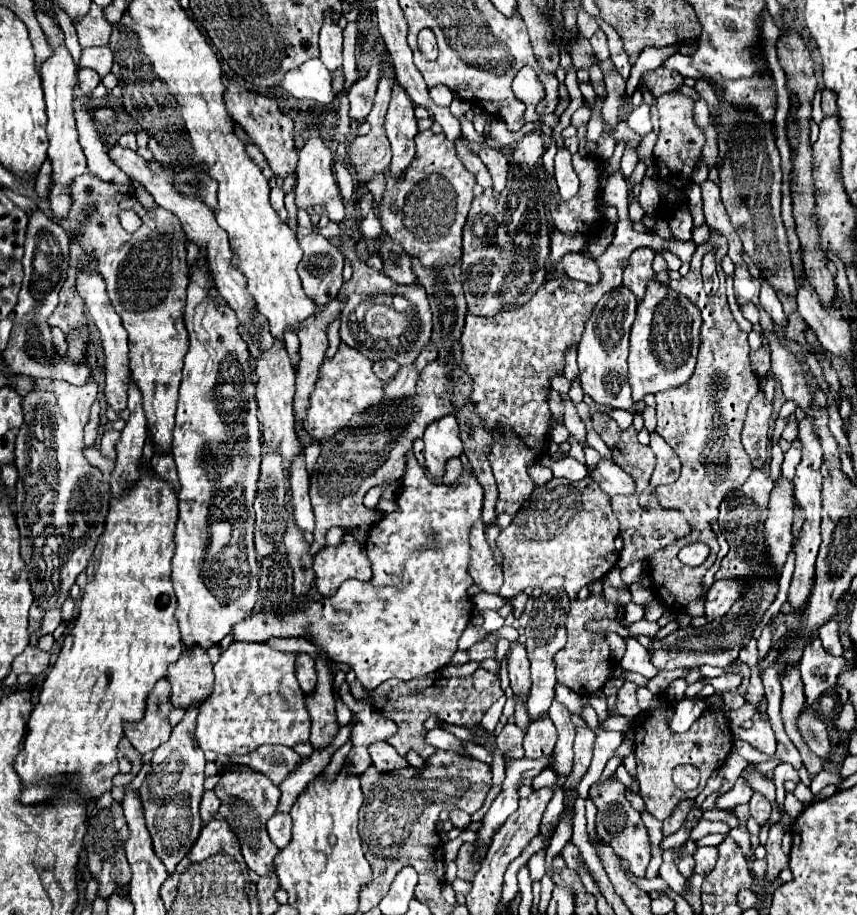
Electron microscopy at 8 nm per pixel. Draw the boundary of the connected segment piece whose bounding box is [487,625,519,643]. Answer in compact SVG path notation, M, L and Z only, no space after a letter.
M501 627L499 631L495 631L495 633L491 633L489 637L487 637L487 641L491 641L491 643L497 643L497 639L509 639L509 641L517 641L517 637L519 637L519 633L513 629L513 627Z

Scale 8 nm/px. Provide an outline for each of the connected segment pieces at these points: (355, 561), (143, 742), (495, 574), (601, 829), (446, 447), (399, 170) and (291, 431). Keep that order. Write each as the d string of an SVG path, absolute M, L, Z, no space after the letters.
M345 535L345 543L339 547L325 547L313 561L315 585L323 597L333 597L345 579L371 579L371 563L365 547L351 535Z
M159 681L147 699L145 717L139 723L127 723L125 727L125 737L141 755L155 751L171 735L167 723L167 715L173 709L169 701L169 691L171 691L169 683Z
M481 519L473 523L469 533L469 543L471 543L471 561L467 571L473 577L475 585L481 587L485 593L499 593L499 587L503 585L503 571L493 559Z
M609 779L603 785L595 783L591 787L591 791L589 791L589 797L595 803L595 807L599 809L597 821L595 821L597 835L605 843L609 843L613 847L617 857L621 857L621 859L625 859L629 863L629 873L631 875L645 877L645 869L647 869L649 859L651 859L649 835L647 835L647 829L645 829L645 825L641 821L639 811L635 811L631 807L631 803L625 799L625 785L621 781L615 781L615 779Z
M453 415L437 419L435 423L431 423L431 427L427 427L423 441L425 441L425 467L433 479L441 479L445 475L445 463L451 457L459 457L463 453L457 419Z
M395 85L395 91L391 93L385 127L393 151L393 161L389 171L395 179L401 179L415 157L413 139L417 135L417 121L413 115L413 103L411 99L407 99L407 93L399 85Z
M275 341L275 345L265 351L257 359L257 405L261 415L261 431L265 437L265 443L271 447L279 447L283 455L283 467L287 469L287 463L291 463L291 455L299 451L299 443L295 443L295 419L293 419L293 393L295 393L295 371L291 369L289 355L283 343Z

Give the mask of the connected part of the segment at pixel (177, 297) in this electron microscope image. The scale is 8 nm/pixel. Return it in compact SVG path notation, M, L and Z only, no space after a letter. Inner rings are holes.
M89 173L81 175L75 179L71 187L75 195L75 203L71 209L71 217L63 225L63 229L73 235L77 231L79 243L89 249L95 259L97 259L97 271L103 275L107 283L107 293L111 299L111 305L119 313L123 327L129 333L129 359L131 359L131 379L139 387L143 395L143 411L147 417L147 429L151 433L151 443L155 447L155 453L169 453L171 451L171 441L173 441L173 427L175 427L175 407L177 407L177 391L181 383L181 363L189 347L189 337L185 329L185 299L187 299L187 285L189 285L189 267L187 267L187 251L185 243L187 237L183 235L183 227L171 211L155 207L153 211L145 209L137 199L127 199L135 195L135 189L131 185L115 185L115 183L105 183ZM87 201L95 201L99 211L97 219L89 219L81 213L87 207ZM123 209L135 209L139 217L143 219L143 225L135 233L127 233L121 223L119 223L119 211Z

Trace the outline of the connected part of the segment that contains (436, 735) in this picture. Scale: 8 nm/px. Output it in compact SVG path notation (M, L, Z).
M433 729L427 733L427 743L431 743L435 749L451 749L463 757L469 757L469 753L463 749L463 743L451 735L449 731L445 729Z

